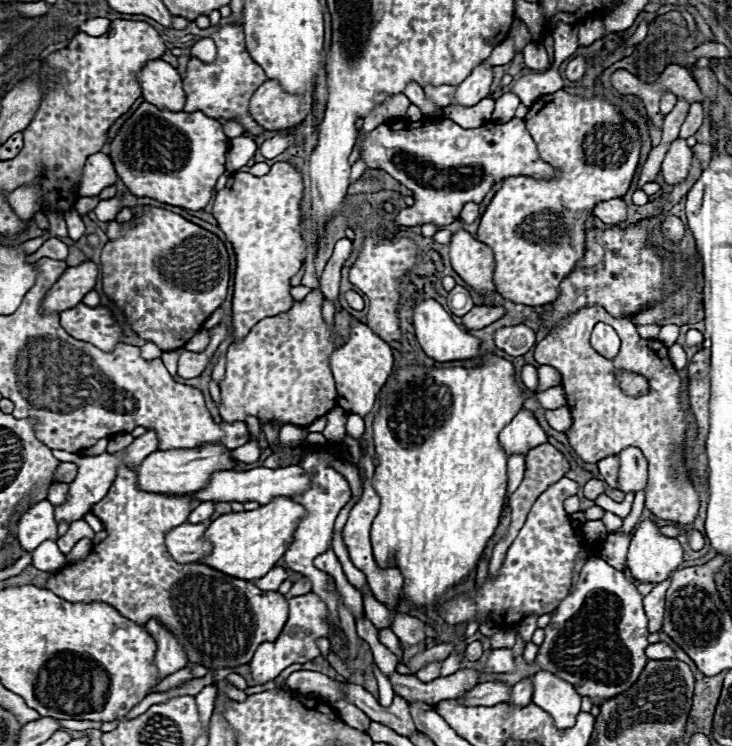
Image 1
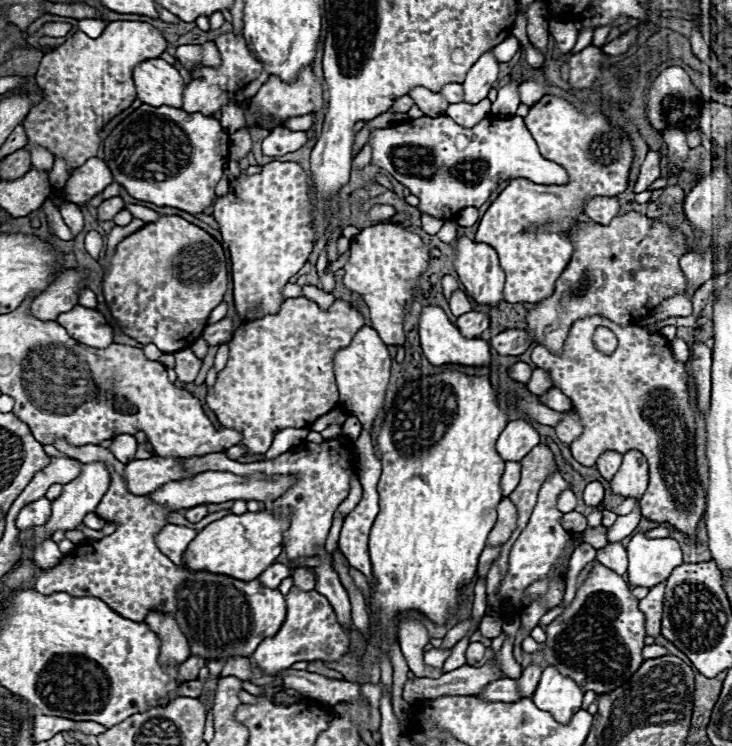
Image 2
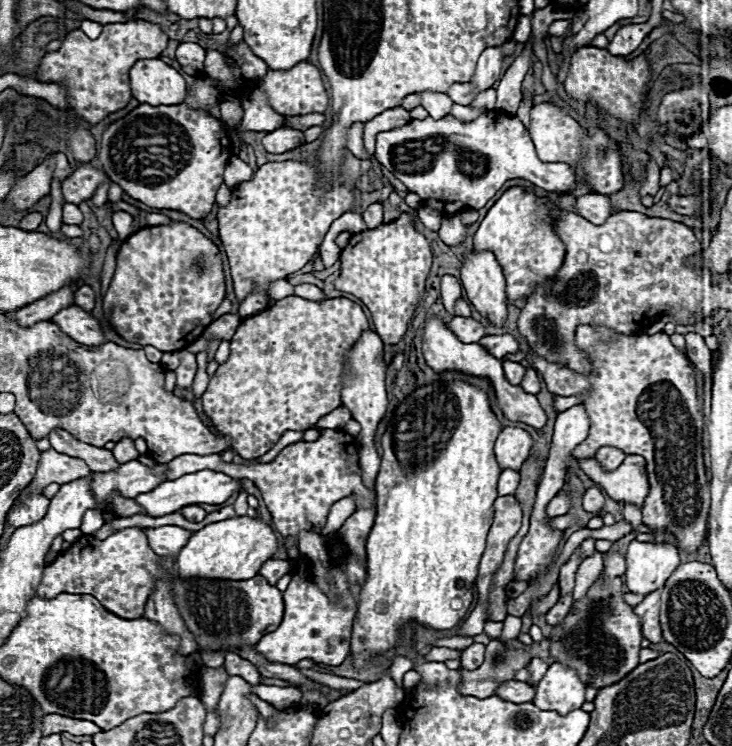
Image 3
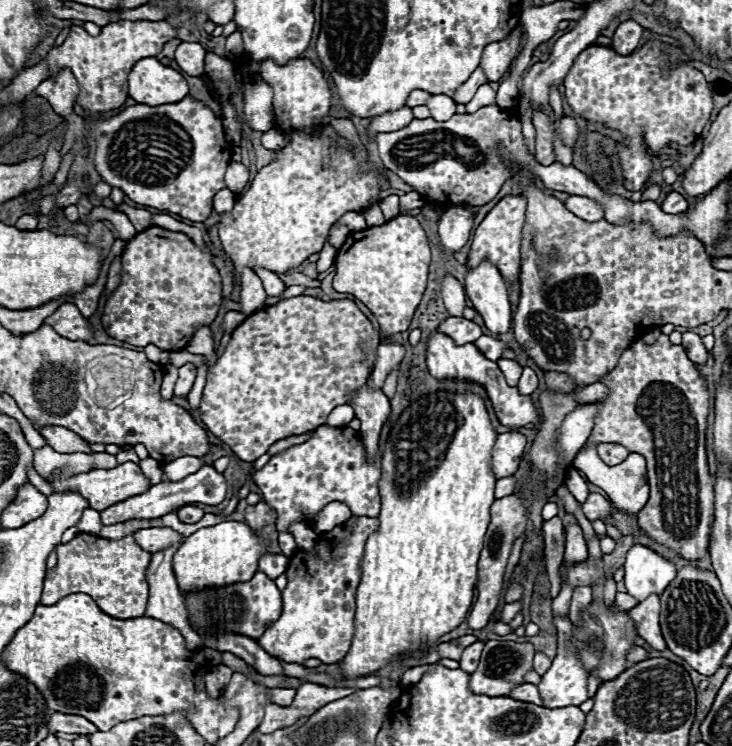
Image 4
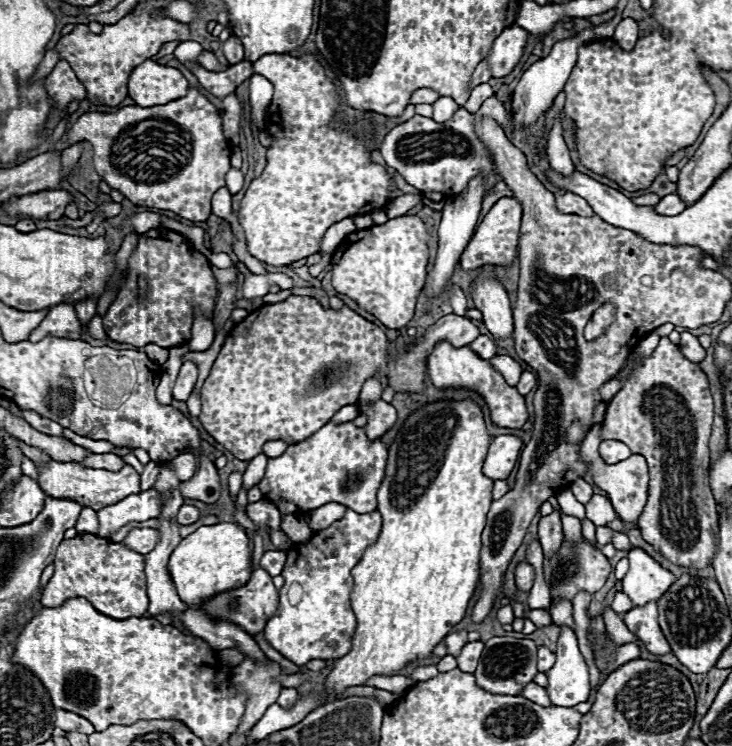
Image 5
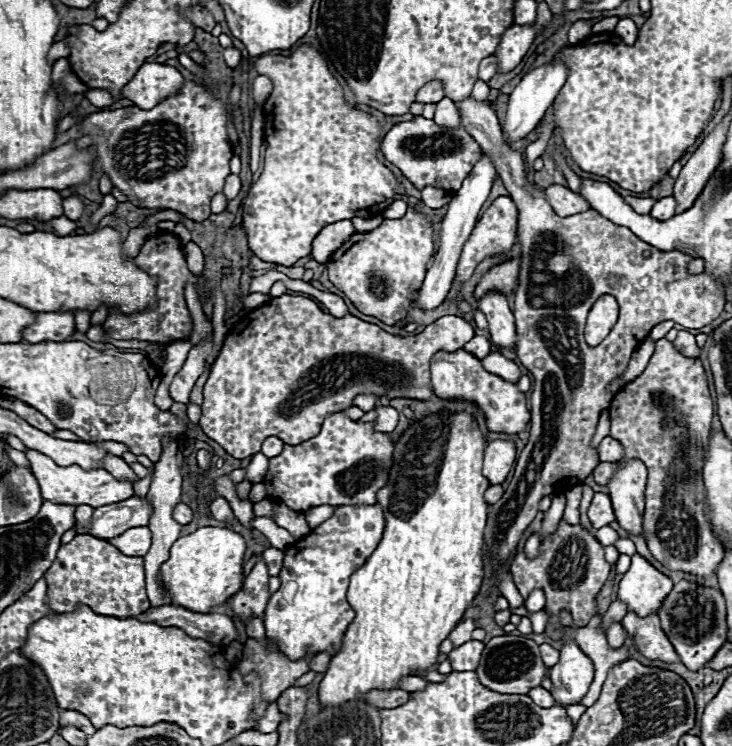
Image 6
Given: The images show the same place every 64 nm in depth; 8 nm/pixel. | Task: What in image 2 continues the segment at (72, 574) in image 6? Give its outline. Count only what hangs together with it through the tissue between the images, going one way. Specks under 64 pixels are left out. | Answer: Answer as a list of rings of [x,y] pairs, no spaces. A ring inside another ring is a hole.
[[[56,438],[54,446],[58,452],[64,452],[70,458],[80,460],[82,464],[92,464],[92,462],[104,462],[106,468],[112,472],[112,484],[108,492],[102,496],[98,508],[94,510],[100,518],[106,522],[116,522],[118,528],[114,534],[102,538],[102,540],[82,540],[68,556],[64,556],[54,568],[42,570],[42,574],[36,580],[36,590],[42,594],[56,594],[56,592],[66,592],[70,596],[94,596],[106,602],[112,610],[116,610],[120,616],[128,620],[144,620],[144,616],[152,608],[162,608],[166,612],[172,612],[176,622],[180,624],[182,632],[188,636],[190,650],[196,656],[202,658],[214,658],[214,660],[228,660],[232,656],[250,656],[256,650],[256,644],[264,640],[264,636],[274,636],[280,630],[280,624],[284,622],[284,612],[286,612],[286,602],[284,594],[278,590],[266,588],[260,584],[260,580],[236,580],[230,576],[220,576],[220,574],[208,574],[208,572],[190,572],[184,570],[182,566],[172,564],[154,544],[154,536],[160,528],[166,526],[166,516],[172,514],[168,508],[160,508],[156,504],[148,504],[144,496],[134,496],[126,492],[122,474],[124,474],[124,464],[114,458],[114,454],[108,448],[102,446],[72,446],[64,438]]]

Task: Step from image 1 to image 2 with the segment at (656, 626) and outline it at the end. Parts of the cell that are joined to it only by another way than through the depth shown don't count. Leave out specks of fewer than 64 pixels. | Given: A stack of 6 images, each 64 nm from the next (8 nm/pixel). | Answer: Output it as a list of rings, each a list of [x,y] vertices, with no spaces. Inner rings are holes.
[[[658,584],[656,588],[650,588],[648,596],[640,600],[638,608],[646,616],[646,636],[660,636],[660,618],[662,618],[662,596],[664,596],[664,584]]]

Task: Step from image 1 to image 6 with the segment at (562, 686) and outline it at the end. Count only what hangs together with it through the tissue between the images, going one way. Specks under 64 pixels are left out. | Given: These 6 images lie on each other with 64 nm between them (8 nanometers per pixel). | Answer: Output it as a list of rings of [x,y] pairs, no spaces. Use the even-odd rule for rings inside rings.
[[[566,638],[560,650],[560,662],[550,668],[550,680],[554,684],[556,702],[568,706],[588,692],[594,680],[594,664],[574,640]]]

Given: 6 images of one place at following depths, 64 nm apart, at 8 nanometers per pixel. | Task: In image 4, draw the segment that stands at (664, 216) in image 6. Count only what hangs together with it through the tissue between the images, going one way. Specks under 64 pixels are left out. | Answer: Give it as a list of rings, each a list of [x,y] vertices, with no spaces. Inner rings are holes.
[[[670,192],[664,202],[660,204],[660,208],[666,212],[666,214],[680,214],[680,212],[686,212],[688,210],[688,202],[682,194],[678,192]]]

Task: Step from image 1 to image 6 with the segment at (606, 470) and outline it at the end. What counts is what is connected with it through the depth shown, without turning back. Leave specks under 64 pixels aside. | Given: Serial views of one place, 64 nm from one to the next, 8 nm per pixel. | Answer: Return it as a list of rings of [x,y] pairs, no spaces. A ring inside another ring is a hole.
[[[606,436],[606,438],[598,444],[598,456],[600,456],[602,462],[616,462],[616,460],[620,460],[622,454],[624,454],[622,446],[620,446],[616,440],[612,440],[610,436]]]

